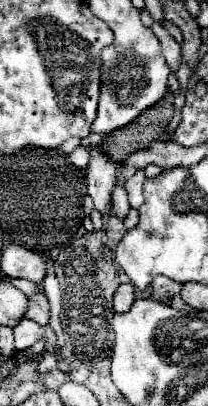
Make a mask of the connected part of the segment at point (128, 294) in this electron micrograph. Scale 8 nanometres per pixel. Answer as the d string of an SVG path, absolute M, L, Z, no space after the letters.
M123 283L117 293L113 295L113 311L115 313L125 313L129 311L131 303L135 301L135 291L133 291L133 285L131 283Z

